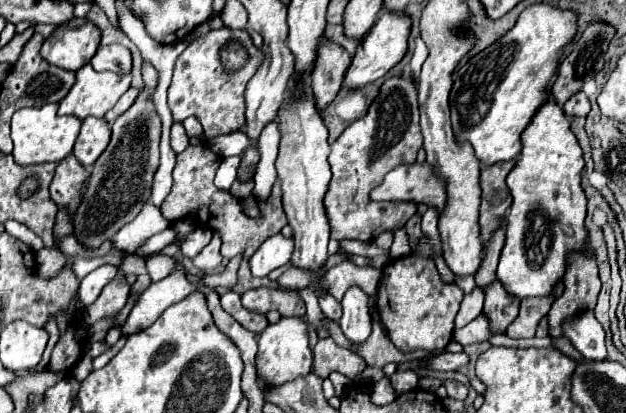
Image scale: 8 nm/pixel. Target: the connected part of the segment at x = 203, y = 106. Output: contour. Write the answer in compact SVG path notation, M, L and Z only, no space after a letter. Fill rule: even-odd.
M227 26L219 28L219 30L211 30L203 36L189 36L189 46L183 50L183 54L177 58L175 64L175 72L173 72L173 80L169 86L169 108L173 114L175 122L183 122L187 116L195 116L197 120L201 120L203 128L205 128L205 138L217 138L221 134L229 134L239 130L245 124L245 84L251 80L251 76L259 70L259 64L263 62L263 52L259 48L253 46L253 40L249 36L247 30L231 30ZM229 40L239 40L245 44L249 56L249 62L243 66L241 72L227 72L221 68L219 64L219 56L217 52L221 50L221 46Z

